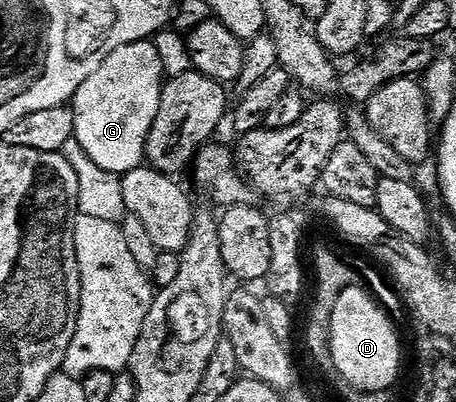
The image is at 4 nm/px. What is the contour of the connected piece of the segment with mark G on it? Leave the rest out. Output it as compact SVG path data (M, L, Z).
M136 41L111 51L111 55L99 63L99 71L79 87L71 102L75 137L99 167L118 175L142 168L145 140L155 123L166 77L154 42Z

